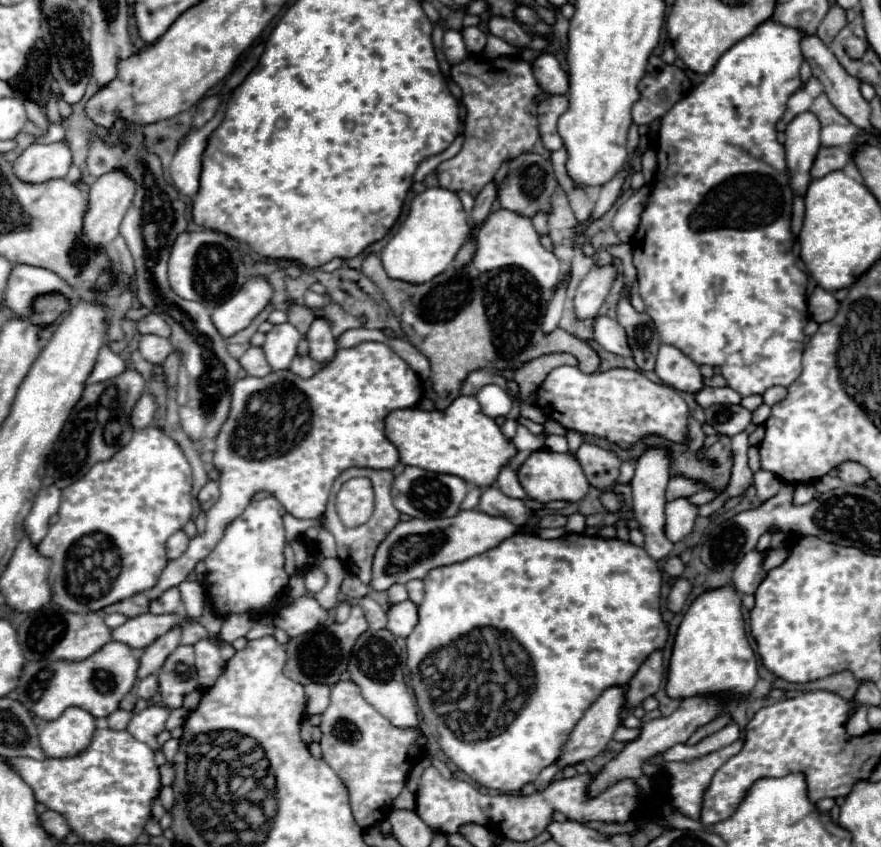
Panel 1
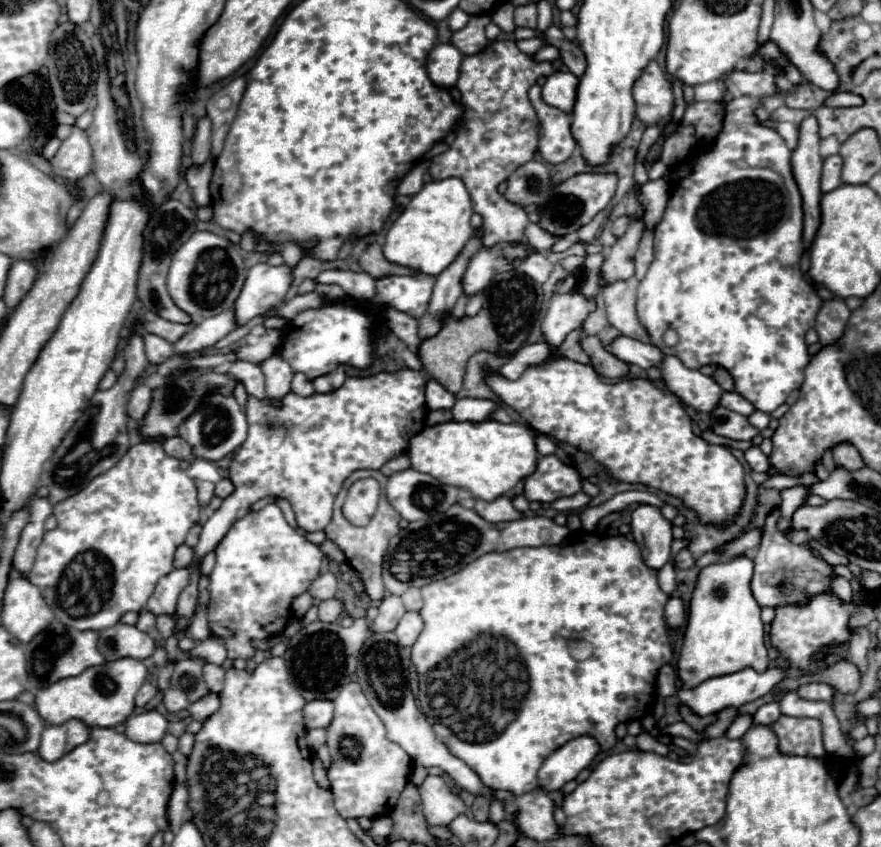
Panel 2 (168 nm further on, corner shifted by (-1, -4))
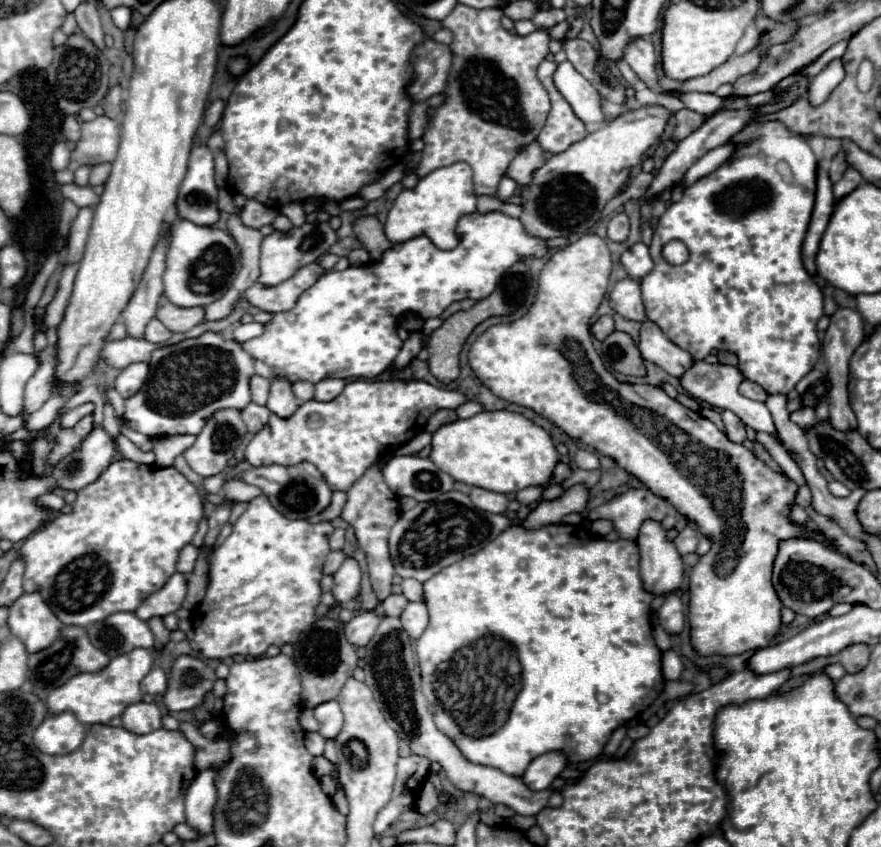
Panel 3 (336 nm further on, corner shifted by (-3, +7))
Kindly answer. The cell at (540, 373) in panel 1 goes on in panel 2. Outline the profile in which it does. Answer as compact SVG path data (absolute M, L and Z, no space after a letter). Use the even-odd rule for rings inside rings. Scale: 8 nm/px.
M582 329L568 333L564 343L556 349L554 357L566 357L566 359L572 359L572 361L578 361L578 363L590 363L588 355L580 349L580 337L582 337Z

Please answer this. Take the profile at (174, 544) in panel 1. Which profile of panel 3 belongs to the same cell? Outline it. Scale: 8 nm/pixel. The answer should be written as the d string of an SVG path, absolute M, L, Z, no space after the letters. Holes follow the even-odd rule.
M192 544L184 546L184 548L180 550L178 564L176 564L176 570L178 570L178 572L182 572L182 574L190 574L190 572L194 570L196 558L198 558L198 548L194 548Z

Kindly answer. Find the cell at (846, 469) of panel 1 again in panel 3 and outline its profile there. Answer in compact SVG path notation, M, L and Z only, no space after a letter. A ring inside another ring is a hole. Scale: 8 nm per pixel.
M850 308L836 310L836 314L830 320L832 320L832 324L826 330L824 344L822 344L826 366L828 366L828 382L830 382L830 394L828 394L830 420L832 420L832 424L836 424L836 428L846 432L848 428L856 428L856 416L854 416L850 402L848 402L848 372L850 372L848 366L850 366L850 358L852 358L854 350L864 340L864 324L862 324L860 314L856 310L850 310Z

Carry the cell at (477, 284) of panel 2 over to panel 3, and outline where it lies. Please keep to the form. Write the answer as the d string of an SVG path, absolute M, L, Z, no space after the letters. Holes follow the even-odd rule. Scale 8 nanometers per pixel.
M474 212L470 216L462 216L458 222L458 244L454 250L436 248L428 236L418 236L408 242L396 244L386 250L382 260L350 266L342 272L330 270L326 272L312 288L308 288L296 302L296 306L288 312L272 314L270 322L264 324L264 332L258 338L252 338L242 344L242 348L256 360L266 362L272 368L272 380L308 380L312 384L324 378L362 378L374 380L386 368L390 368L392 360L398 356L402 348L402 340L398 336L398 322L402 316L416 314L420 318L440 316L452 302L472 298L482 300L490 296L498 284L498 278L520 258L542 258L546 250L544 240L532 240L518 218L512 218L504 212Z

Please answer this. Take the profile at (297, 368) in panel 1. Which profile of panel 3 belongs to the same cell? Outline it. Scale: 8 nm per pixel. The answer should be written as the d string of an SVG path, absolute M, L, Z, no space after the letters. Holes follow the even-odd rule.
M296 382L292 384L292 392L300 402L308 402L314 398L314 386L308 382Z

